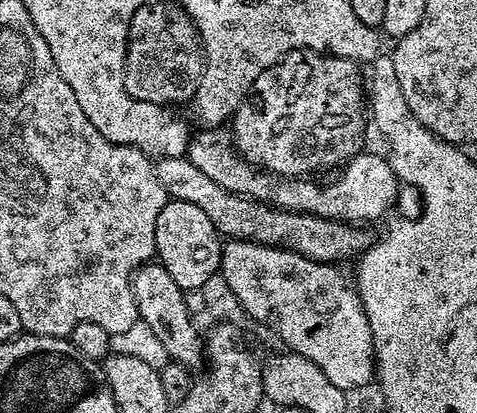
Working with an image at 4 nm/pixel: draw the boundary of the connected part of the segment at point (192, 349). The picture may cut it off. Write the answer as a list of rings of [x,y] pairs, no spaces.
[[[149,262],[132,275],[132,293],[140,315],[139,323],[154,330],[154,335],[162,341],[162,347],[166,349],[169,361],[193,370],[203,369],[206,364],[206,340],[202,332],[200,336],[195,322],[192,321],[195,319],[186,306],[185,289],[180,288],[178,282],[170,278],[170,274],[166,274],[159,262]]]

